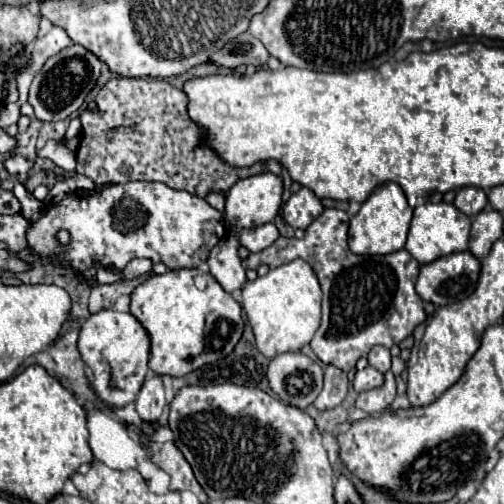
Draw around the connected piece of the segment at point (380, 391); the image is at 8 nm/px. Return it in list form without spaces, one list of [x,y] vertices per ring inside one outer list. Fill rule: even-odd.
[[[387,371],[385,385],[359,393],[355,405],[371,415],[379,415],[393,403],[393,399],[395,399],[395,376],[392,371]]]

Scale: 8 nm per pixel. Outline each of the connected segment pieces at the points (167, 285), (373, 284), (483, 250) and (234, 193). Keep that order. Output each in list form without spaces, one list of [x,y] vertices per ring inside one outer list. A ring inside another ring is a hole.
[[[175,269],[163,275],[151,275],[131,295],[131,313],[141,321],[151,337],[149,367],[159,375],[171,377],[185,377],[195,369],[229,357],[245,329],[241,311],[241,305],[215,281],[215,277],[211,277],[211,273],[203,269]]]
[[[325,209],[305,229],[303,239],[279,237],[271,247],[253,253],[243,261],[243,267],[251,269],[257,269],[261,263],[275,269],[293,259],[303,259],[313,267],[323,291],[323,321],[311,341],[311,349],[325,365],[335,365],[345,373],[349,373],[361,357],[367,357],[371,347],[399,345],[427,319],[423,301],[415,293],[421,265],[409,251],[401,249],[379,257],[355,255],[347,245],[347,231],[347,213],[341,209]]]
[[[485,207],[481,213],[473,217],[471,225],[471,239],[469,239],[469,251],[483,259],[491,251],[491,245],[503,235],[503,217],[495,213],[495,209]]]
[[[273,173],[239,179],[225,195],[225,221],[235,229],[265,225],[277,217],[283,181]]]

